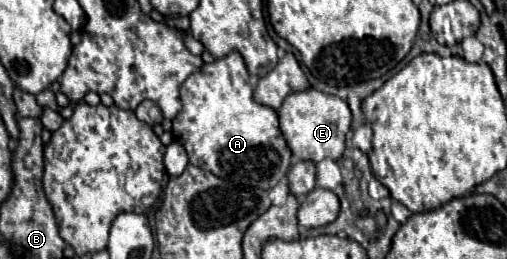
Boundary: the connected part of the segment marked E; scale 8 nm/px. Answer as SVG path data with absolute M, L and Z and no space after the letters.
M313 87L304 91L294 91L284 99L282 107L278 109L278 117L280 131L288 147L292 149L292 155L296 155L298 159L318 163L326 157L338 159L344 153L346 149L344 137L350 131L352 113L348 109L348 103L342 101L340 97L316 91Z

